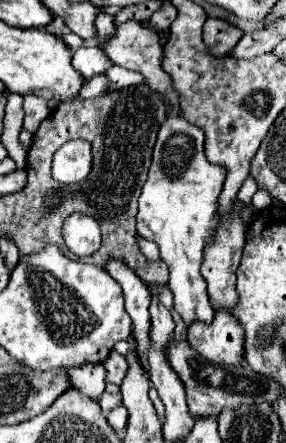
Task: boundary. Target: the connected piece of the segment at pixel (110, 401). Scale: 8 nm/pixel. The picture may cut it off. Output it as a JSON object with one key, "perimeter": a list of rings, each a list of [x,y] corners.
{"perimeter":[[[104,392],[104,394],[102,394],[100,406],[102,406],[104,414],[108,414],[112,408],[116,408],[116,406],[119,406],[120,404],[122,404],[122,396],[120,392],[116,392],[116,394],[108,394],[108,392]]]}

